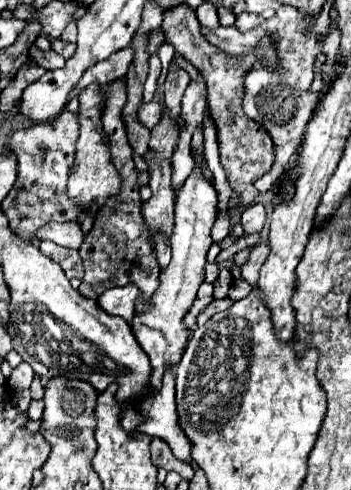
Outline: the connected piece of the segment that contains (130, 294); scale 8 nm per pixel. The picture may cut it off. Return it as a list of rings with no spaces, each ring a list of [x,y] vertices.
[[[136,285],[106,289],[98,297],[98,305],[100,305],[100,309],[104,309],[104,313],[118,315],[130,323],[134,317],[134,301],[136,301],[138,293],[140,293],[140,289]]]

